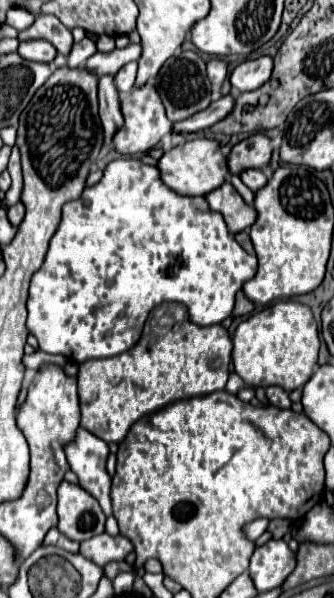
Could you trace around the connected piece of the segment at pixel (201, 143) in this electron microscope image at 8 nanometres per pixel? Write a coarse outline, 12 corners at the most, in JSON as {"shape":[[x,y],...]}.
{"shape":[[212,138],[188,140],[158,162],[178,194],[206,196],[228,176]]}

